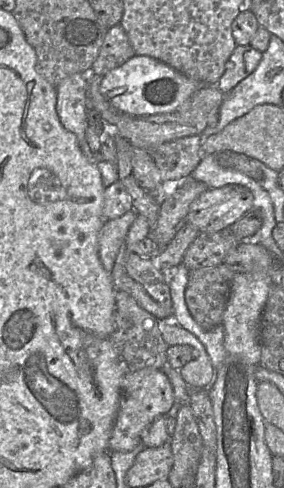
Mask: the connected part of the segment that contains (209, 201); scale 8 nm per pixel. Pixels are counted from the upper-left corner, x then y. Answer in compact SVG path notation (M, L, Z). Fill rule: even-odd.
M244 186L208 188L190 205L186 223L201 232L216 232L235 223L252 207L253 195Z

